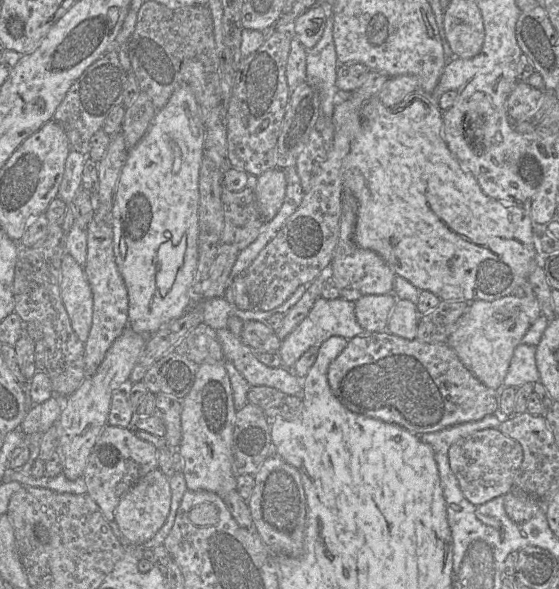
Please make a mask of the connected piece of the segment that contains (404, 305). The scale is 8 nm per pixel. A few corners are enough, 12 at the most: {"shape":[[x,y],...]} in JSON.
{"shape":[[397,299],[386,331],[416,338],[420,318],[410,300]]}

